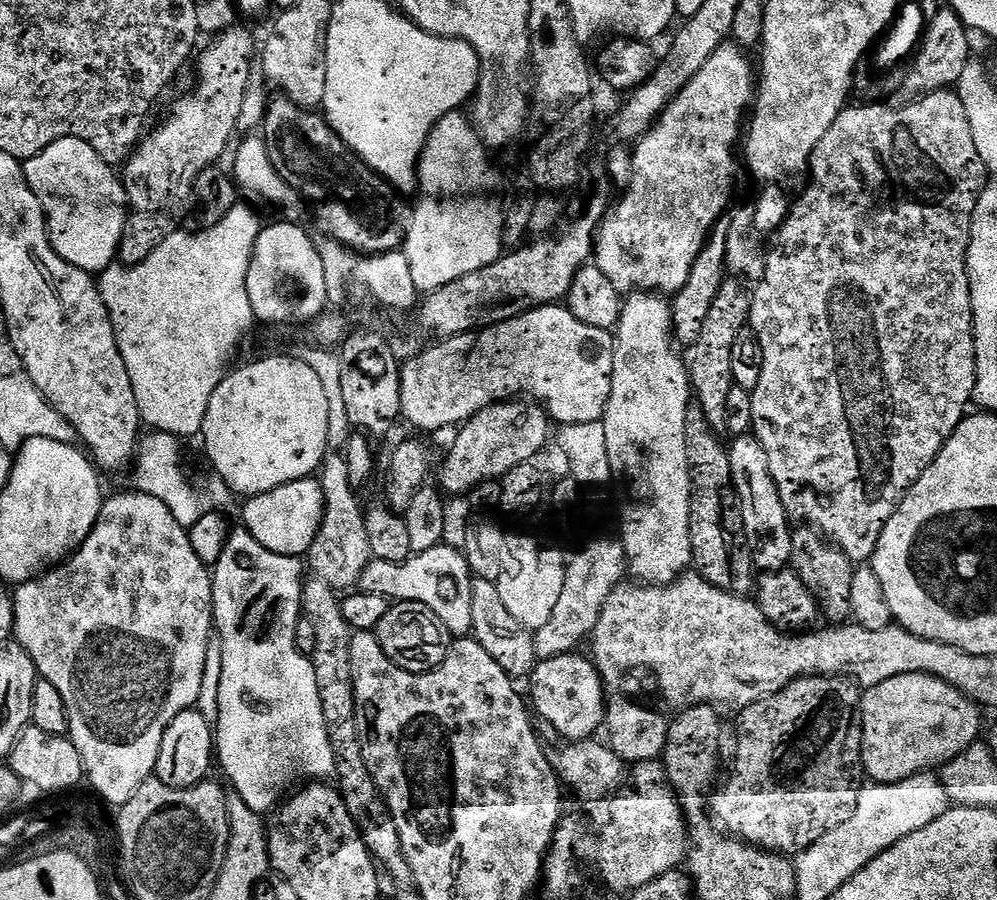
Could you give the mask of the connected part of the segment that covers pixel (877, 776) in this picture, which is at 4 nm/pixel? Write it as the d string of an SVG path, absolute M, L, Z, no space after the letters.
M898 674L898 678L886 678L886 682L878 682L878 686L863 693L860 702L860 721L864 731L862 758L867 779L878 784L897 784L911 776L949 764L955 756L981 739L980 712L981 705L930 674Z

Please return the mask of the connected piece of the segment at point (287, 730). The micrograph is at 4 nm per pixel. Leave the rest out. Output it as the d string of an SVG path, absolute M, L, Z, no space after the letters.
M237 526L231 529L225 548L222 549L221 557L218 558L212 572L212 619L215 635L222 638L222 682L218 682L218 718L214 722L214 756L218 761L218 768L220 764L221 770L228 775L228 780L232 783L231 791L239 794L242 802L258 814L271 813L297 786L305 782L328 782L336 774L334 750L326 734L326 718L322 714L322 698L318 694L318 678L314 674L311 659L303 656L295 646L295 628L302 619L300 602L302 575L300 576L300 568L296 564L299 564L297 557L271 553L265 546L260 545L245 527Z

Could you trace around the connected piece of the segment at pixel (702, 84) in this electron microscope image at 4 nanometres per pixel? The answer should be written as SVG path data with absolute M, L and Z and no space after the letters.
M735 43L718 46L718 50L706 58L706 66L669 102L647 134L635 141L630 186L619 197L620 205L617 208L615 205L600 221L594 241L594 263L621 294L675 294L682 290L712 227L729 211L732 187L736 184L735 156L738 156L738 141L742 136L740 119L744 111L746 116L754 100L754 68L743 55L747 56Z

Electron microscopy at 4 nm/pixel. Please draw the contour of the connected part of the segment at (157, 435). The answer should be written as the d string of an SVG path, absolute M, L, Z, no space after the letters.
M152 430L147 434L149 436L145 435L139 441L136 450L135 491L144 492L150 498L158 498L158 502L166 505L166 510L170 510L170 514L174 514L174 518L181 526L192 529L210 511L210 505L204 501L203 494L192 485L192 480L188 477L187 470L184 469L184 456L180 453L181 441L165 432Z

